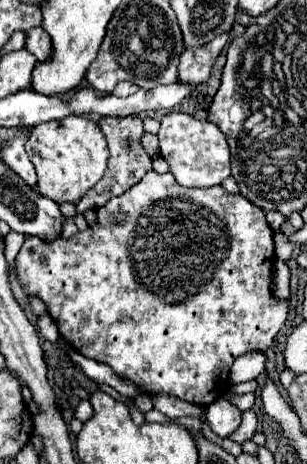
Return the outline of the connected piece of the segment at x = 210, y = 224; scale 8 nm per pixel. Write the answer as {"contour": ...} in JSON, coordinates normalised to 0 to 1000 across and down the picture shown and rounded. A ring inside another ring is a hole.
{"contour":[[[482,371],[443,401],[430,401],[417,414],[404,414],[391,427],[365,427],[339,453],[313,457],[319,483],[293,487],[274,500],[254,500],[228,517],[208,517],[202,509],[182,513],[182,522],[130,522],[124,513],[85,513],[78,530],[65,534],[52,552],[52,586],[85,621],[91,634],[124,638],[150,651],[156,672],[169,690],[182,694],[202,728],[228,737],[261,763],[280,772],[300,772],[313,780],[352,784],[384,810],[417,815],[463,832],[476,845],[547,845],[567,849],[606,866],[645,871],[645,875],[678,875],[717,853],[736,849],[749,836],[749,789],[756,780],[821,754],[873,754],[893,724],[912,716],[912,707],[932,694],[938,681],[938,647],[899,647],[879,634],[879,608],[886,608],[886,573],[899,560],[893,547],[893,500],[879,496],[860,457],[808,435],[788,418],[749,418],[723,401],[697,405],[599,405],[586,401],[567,379],[547,375],[515,375],[515,371]],[[397,457],[410,461],[404,483],[365,483],[365,461]]]}

